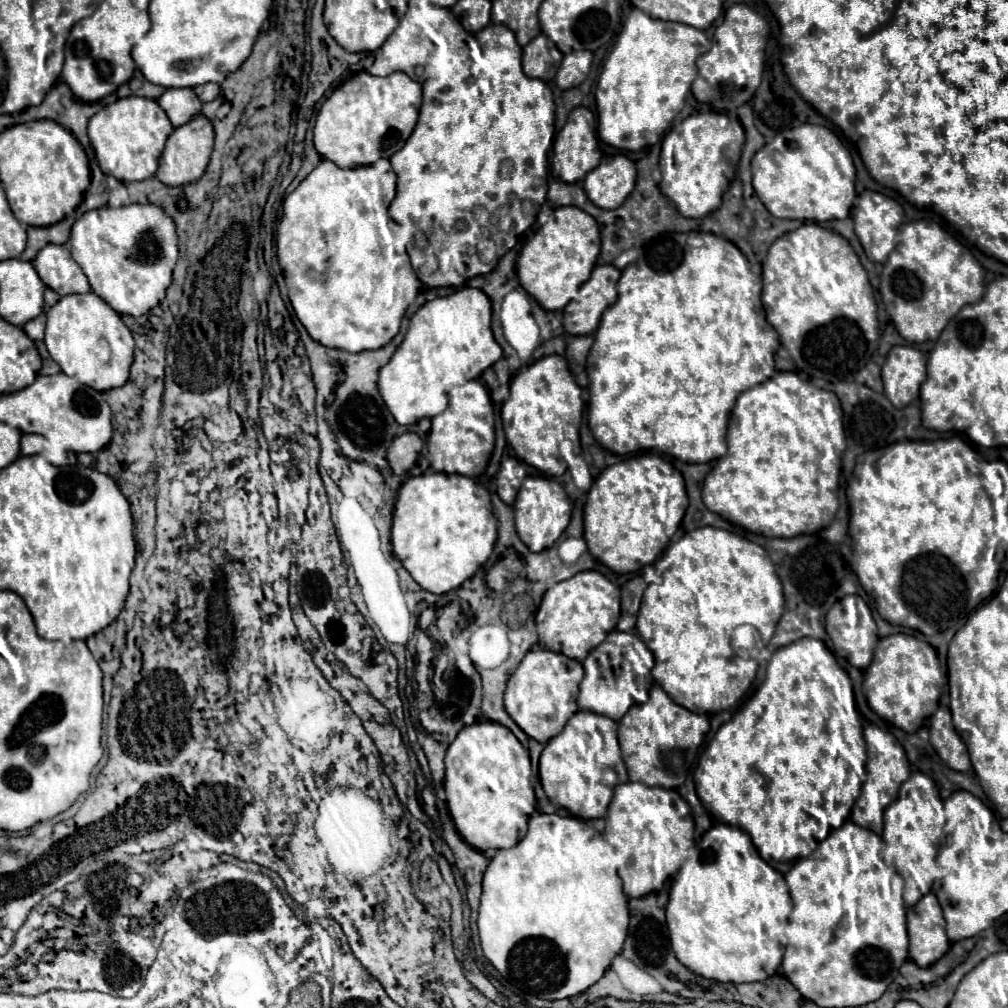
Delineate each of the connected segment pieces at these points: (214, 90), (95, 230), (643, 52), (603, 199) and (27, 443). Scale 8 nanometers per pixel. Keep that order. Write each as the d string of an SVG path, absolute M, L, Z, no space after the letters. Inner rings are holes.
M202 84L202 86L194 88L194 92L198 94L198 98L202 102L212 102L220 94L220 86L218 84Z
M132 204L122 208L106 206L100 210L90 210L76 220L70 236L70 254L88 276L94 294L108 302L118 314L142 316L162 302L162 296L172 282L172 270L178 258L178 236L170 216L166 216L166 212L154 204Z
M633 8L598 80L595 100L600 140L623 152L638 152L660 142L698 76L698 56L708 50L710 40L702 30L680 22L654 20Z
M622 154L604 158L594 172L584 178L584 190L598 208L618 208L634 190L636 166Z
M24 434L20 444L22 444L22 456L34 456L34 454L44 452L46 440L42 436L38 436L38 434Z

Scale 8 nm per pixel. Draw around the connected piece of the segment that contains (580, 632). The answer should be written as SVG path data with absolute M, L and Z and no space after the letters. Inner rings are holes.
M586 570L552 586L538 608L536 626L540 646L564 656L584 660L616 628L620 618L620 590L600 572Z

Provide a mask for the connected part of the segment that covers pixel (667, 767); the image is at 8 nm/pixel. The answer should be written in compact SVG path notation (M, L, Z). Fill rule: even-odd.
M654 684L646 704L634 704L630 712L618 722L618 742L628 768L630 782L642 782L646 786L678 788L688 776L686 750L698 750L704 742L710 724L706 716L694 714L666 696L666 692Z

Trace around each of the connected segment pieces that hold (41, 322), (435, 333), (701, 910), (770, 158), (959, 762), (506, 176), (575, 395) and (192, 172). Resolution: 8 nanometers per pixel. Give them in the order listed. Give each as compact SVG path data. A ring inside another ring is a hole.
M44 314L24 324L24 332L26 332L34 342L36 342L36 340L44 340L44 328L46 328L46 316L44 316Z
M466 286L466 288L456 290L454 294L426 302L410 318L410 326L408 326L408 332L406 332L402 344L396 348L390 362L386 366L382 366L378 372L378 392L384 400L384 404L388 406L390 414L398 420L398 424L402 424L402 426L416 424L418 420L428 416L431 421L430 430L432 430L432 420L434 420L434 442L436 444L442 442L442 434L438 436L438 432L442 432L442 424L448 422L446 418L450 416L448 414L450 392L464 386L470 380L480 380L480 384L483 384L481 382L482 372L486 368L490 368L502 356L502 348L496 344L492 330L490 330L490 314L492 314L490 298L480 288Z
M728 824L712 826L698 846L694 836L694 848L678 856L682 860L680 868L670 874L672 882L666 904L670 944L676 958L692 972L718 982L758 982L782 972L784 946L788 944L786 926L792 914L792 897L784 878L786 873L770 868L770 864L760 858L750 836Z
M802 124L776 134L774 140L766 144L762 150L758 150L756 156L752 158L752 176L754 176L752 186L758 198L770 210L770 214L779 219L826 222L836 218L846 218L857 197L854 190L856 170L848 148L832 130L816 124Z
M940 707L930 718L930 743L936 748L938 756L958 772L972 770L968 750L954 730L951 712L947 707Z
M488 24L486 28L482 28L482 32L472 34L471 38L466 38L466 44L462 48L450 48L450 50L438 50L434 46L430 60L426 66L420 66L424 69L422 83L422 104L420 107L420 118L418 124L412 132L412 136L406 140L404 148L398 150L392 158L390 164L398 176L396 182L396 196L390 204L390 216L410 234L410 242L406 246L410 262L414 272L418 274L418 278L430 286L462 286L466 280L480 276L480 274L488 274L496 268L498 260L516 244L516 230L526 230L534 220L536 220L536 212L540 212L540 206L546 200L546 178L548 178L548 150L552 146L554 140L554 98L552 90L542 82L542 80L534 80L528 78L522 72L522 48L516 42L514 32L510 32L510 28L506 28L504 24ZM456 54L467 56L469 58L458 60L454 64L453 60Z
M552 354L534 362L512 380L510 398L502 406L502 424L506 438L520 460L548 476L562 476L566 464L568 468L568 460L581 456L578 426L584 409L580 386L570 376L566 360Z
M196 116L194 120L190 120L182 128L176 128L170 134L166 148L162 152L162 158L160 158L160 168L156 172L156 178L170 188L198 182L202 178L202 174L206 172L206 166L210 162L212 146L214 146L214 128L212 128L210 120L204 116Z

